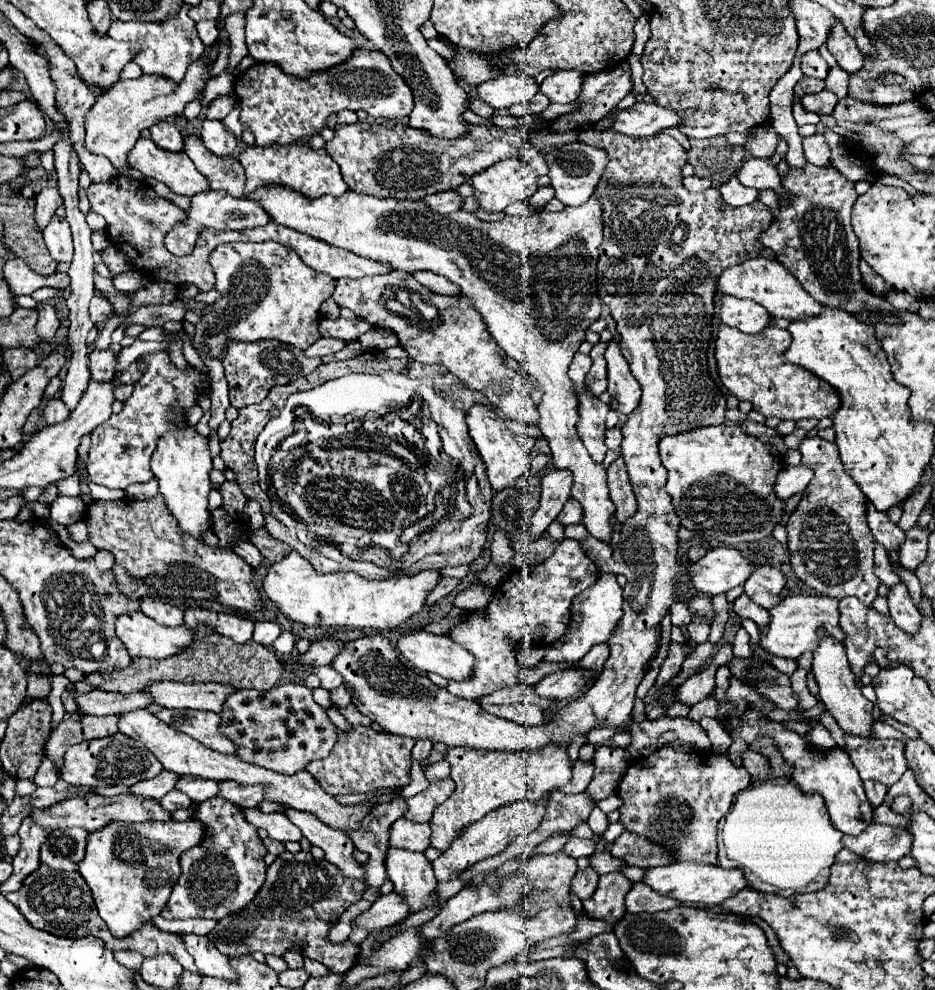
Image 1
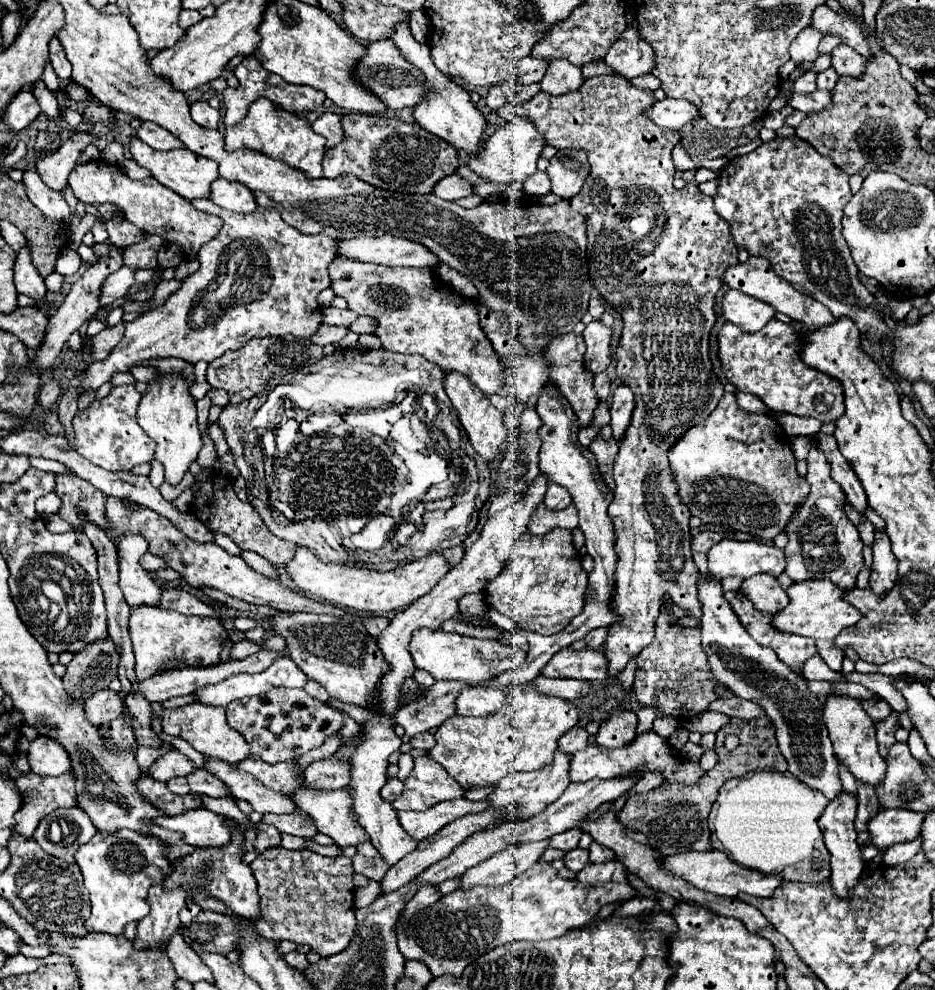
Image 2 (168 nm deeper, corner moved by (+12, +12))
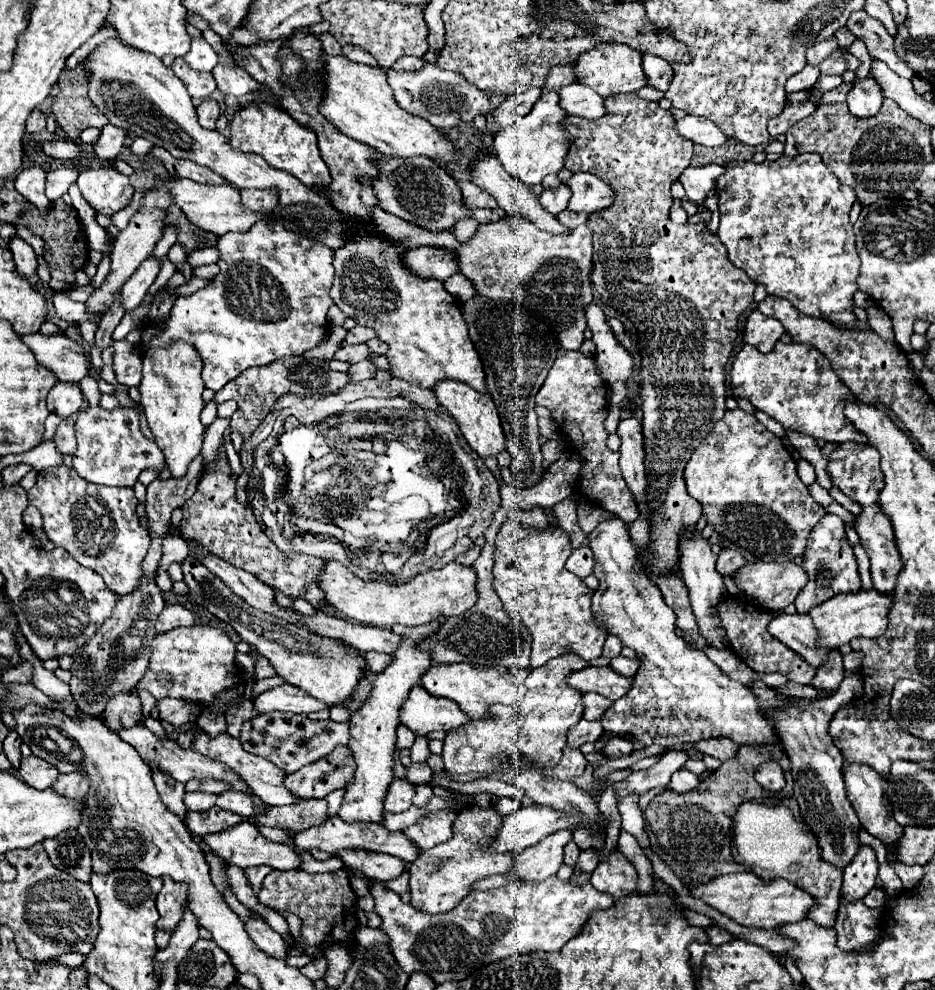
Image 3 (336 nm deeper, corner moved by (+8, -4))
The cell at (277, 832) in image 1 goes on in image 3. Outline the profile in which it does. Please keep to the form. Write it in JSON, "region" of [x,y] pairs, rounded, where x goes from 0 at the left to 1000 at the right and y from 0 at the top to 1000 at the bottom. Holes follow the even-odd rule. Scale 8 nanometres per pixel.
{"region":[[[357,824],[353,828],[349,828],[347,832],[342,834],[336,834],[336,836],[329,836],[325,840],[319,840],[314,844],[317,848],[317,857],[319,859],[334,859],[334,857],[340,857],[340,859],[347,859],[351,863],[359,863],[361,859],[396,859],[396,861],[409,861],[409,863],[419,863],[436,873],[441,873],[449,859],[445,857],[445,853],[441,853],[441,848],[436,848],[436,844],[432,844],[432,840],[417,840],[413,838],[409,832],[376,832],[376,830],[368,830],[364,828],[364,824]]]}

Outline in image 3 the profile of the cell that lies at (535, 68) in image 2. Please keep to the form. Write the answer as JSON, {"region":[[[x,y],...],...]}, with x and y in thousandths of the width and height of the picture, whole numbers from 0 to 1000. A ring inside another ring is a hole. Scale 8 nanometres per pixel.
{"region":[[[595,67],[595,69],[590,69],[590,73],[586,75],[582,89],[584,89],[584,91],[599,91],[601,87],[607,87],[607,85],[612,85],[612,83],[618,83],[618,81],[616,81],[616,73],[612,71],[612,67]]]}

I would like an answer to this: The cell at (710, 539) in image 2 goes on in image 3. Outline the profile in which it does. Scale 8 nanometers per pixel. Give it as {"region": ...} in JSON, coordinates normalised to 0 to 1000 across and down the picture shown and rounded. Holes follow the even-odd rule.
{"region":[[[772,556],[768,560],[768,568],[766,568],[766,574],[772,582],[781,582],[785,580],[789,574],[794,574],[798,570],[796,562],[789,558],[789,556]]]}

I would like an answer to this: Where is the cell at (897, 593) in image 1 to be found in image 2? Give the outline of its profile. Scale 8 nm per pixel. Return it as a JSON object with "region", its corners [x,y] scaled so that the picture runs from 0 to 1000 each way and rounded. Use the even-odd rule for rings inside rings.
{"region":[[[937,537],[935,570],[930,576],[930,596],[939,600],[952,598],[960,584],[960,566],[952,556],[952,545],[945,537]]]}

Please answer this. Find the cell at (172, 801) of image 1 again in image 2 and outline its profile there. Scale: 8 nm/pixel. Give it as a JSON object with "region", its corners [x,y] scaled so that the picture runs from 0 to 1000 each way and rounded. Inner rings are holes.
{"region":[[[184,786],[184,788],[178,790],[178,794],[180,794],[180,798],[186,800],[186,802],[203,802],[199,786]]]}

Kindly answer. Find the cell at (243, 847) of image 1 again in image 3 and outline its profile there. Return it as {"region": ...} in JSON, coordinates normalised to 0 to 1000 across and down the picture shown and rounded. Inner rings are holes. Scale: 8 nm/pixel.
{"region":[[[272,925],[267,927],[267,931],[261,935],[267,949],[280,960],[287,962],[287,966],[291,968],[306,968],[308,966],[308,954],[299,947],[297,941],[293,941],[291,937],[287,937],[287,933],[282,929],[274,929]]]}

